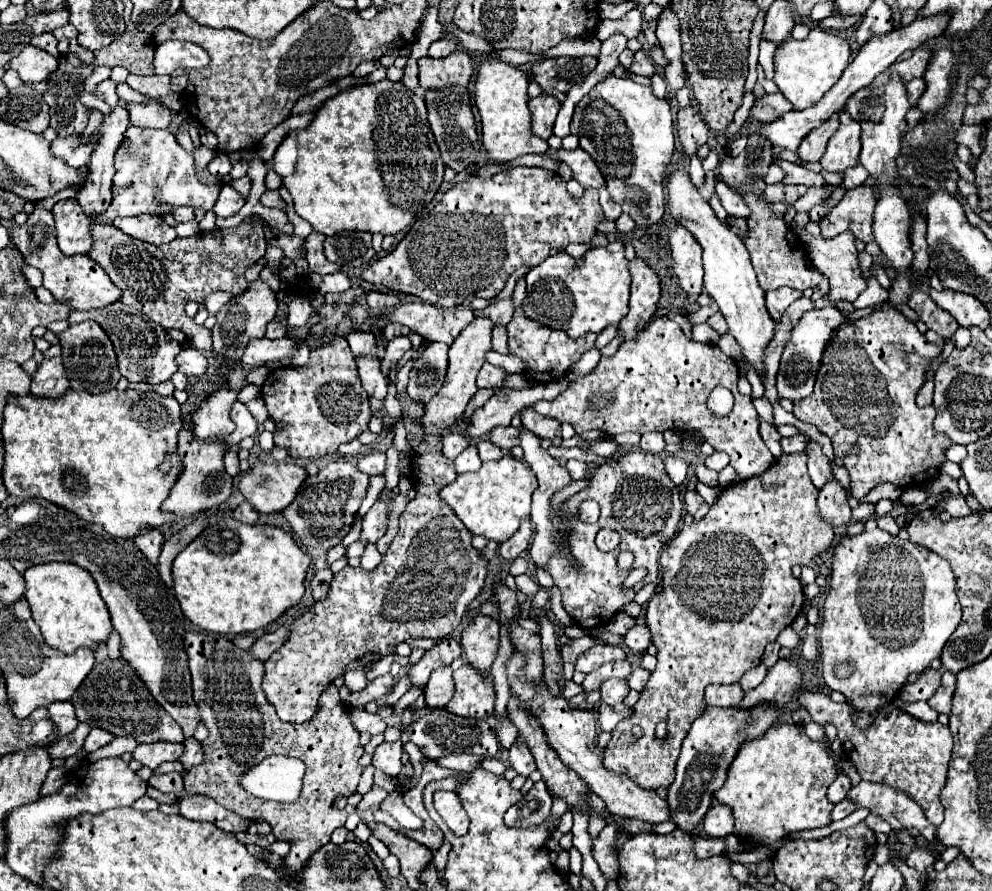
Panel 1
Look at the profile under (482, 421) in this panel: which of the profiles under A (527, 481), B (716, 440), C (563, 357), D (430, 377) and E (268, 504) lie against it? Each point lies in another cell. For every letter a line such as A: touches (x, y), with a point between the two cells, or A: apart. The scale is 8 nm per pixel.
A: apart
B: touches (554, 398)
C: touches (549, 381)
D: apart
E: apart

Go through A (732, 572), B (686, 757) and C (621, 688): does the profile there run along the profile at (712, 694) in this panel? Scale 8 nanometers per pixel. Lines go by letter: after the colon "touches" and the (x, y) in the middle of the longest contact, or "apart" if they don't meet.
A: touches (717, 684)
B: touches (721, 706)
C: apart

